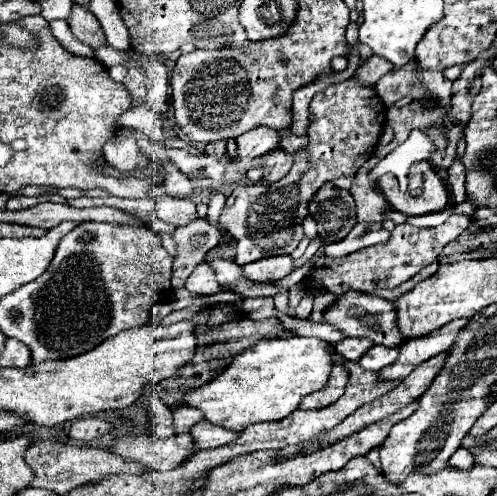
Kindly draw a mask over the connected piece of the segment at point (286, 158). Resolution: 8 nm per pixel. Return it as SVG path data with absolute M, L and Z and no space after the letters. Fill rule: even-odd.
M274 148L262 156L256 156L254 164L262 168L262 178L266 182L278 182L292 168L292 156L282 148Z

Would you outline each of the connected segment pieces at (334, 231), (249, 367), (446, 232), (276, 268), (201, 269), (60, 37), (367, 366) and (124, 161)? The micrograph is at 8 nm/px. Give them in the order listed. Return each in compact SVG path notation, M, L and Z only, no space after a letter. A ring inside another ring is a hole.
M332 182L318 188L308 204L312 218L318 222L318 234L328 242L336 242L352 230L356 224L354 208L356 206L350 192L334 188Z
M262 338L236 354L232 364L200 388L188 388L184 404L198 408L212 424L240 432L250 424L274 422L292 414L300 398L324 388L332 358L320 338Z
M452 214L444 224L436 228L414 228L410 224L398 224L392 230L392 236L384 244L374 244L368 248L362 248L360 252L354 252L344 258L330 260L328 256L322 256L312 265L307 278L319 281L335 295L342 295L348 290L360 290L360 292L374 292L376 288L394 288L414 274L418 274L424 266L428 266L432 260L438 258L442 248L452 242L460 232L464 232L470 226L470 216Z
M290 254L284 256L270 256L264 260L250 262L242 266L244 276L252 282L268 282L268 280L278 280L288 276L294 270L294 258Z
M206 262L196 266L196 270L188 276L184 288L194 294L216 294L222 290L222 286L214 278L214 270Z
M54 20L54 22L50 22L50 28L52 28L54 38L56 38L70 54L82 56L82 58L92 58L92 56L94 56L94 50L92 50L92 48L88 48L86 44L78 42L78 40L72 36L70 26L66 24L66 20Z
M372 346L368 348L368 352L358 360L358 366L364 370L380 370L388 364L392 364L396 360L396 348L388 348L388 346Z
M120 128L116 138L112 138L104 146L104 158L110 166L116 166L122 172L130 172L146 166L146 158L140 154L130 128Z

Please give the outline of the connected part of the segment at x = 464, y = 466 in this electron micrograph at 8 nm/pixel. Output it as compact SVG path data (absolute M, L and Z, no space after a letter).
M460 446L460 448L450 456L448 466L460 468L460 470L470 470L470 468L472 468L472 454L468 452L468 448L462 448L462 446Z

